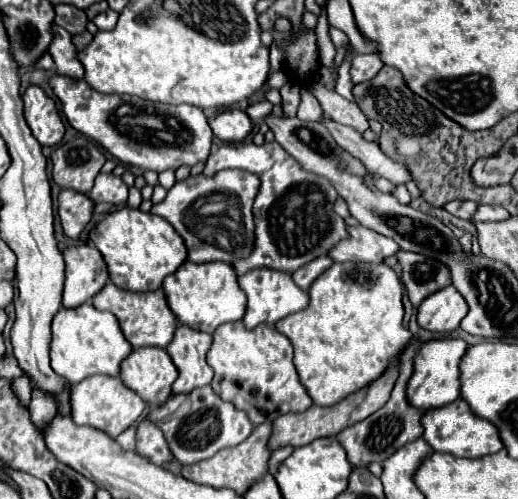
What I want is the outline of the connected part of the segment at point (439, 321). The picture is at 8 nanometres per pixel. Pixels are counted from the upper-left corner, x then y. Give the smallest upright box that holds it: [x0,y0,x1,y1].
[417,286,467,334]

